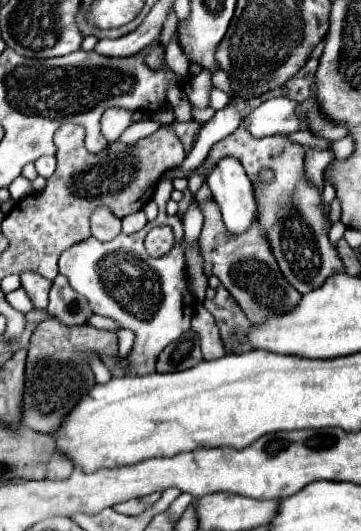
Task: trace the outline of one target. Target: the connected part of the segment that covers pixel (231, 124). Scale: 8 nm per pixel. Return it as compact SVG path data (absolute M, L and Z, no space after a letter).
M234 102L230 106L218 110L214 114L214 118L202 126L202 130L198 134L198 140L196 140L196 144L192 148L192 152L186 156L186 160L178 168L180 170L194 170L194 168L198 168L204 162L204 158L208 156L210 148L218 140L222 140L228 134L232 134L240 126L240 120L242 120L242 116L236 110L236 104Z

